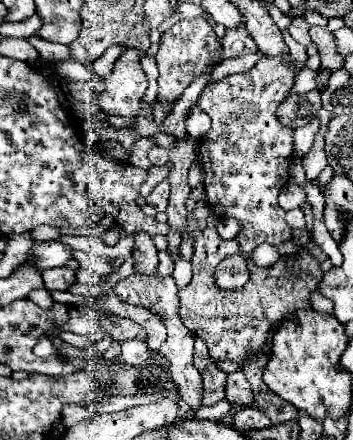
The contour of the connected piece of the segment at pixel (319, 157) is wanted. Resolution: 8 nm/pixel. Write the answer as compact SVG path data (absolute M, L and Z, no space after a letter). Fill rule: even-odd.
M317 132L311 150L303 156L303 168L305 168L307 180L315 180L325 166L327 166L327 158L323 152L323 134Z

